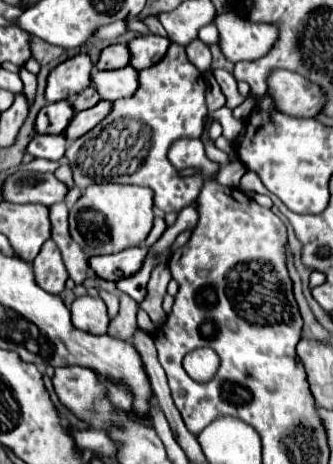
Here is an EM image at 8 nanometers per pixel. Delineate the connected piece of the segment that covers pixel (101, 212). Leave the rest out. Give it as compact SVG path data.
M89 185L69 209L69 231L87 257L141 247L153 227L153 193L137 185Z

